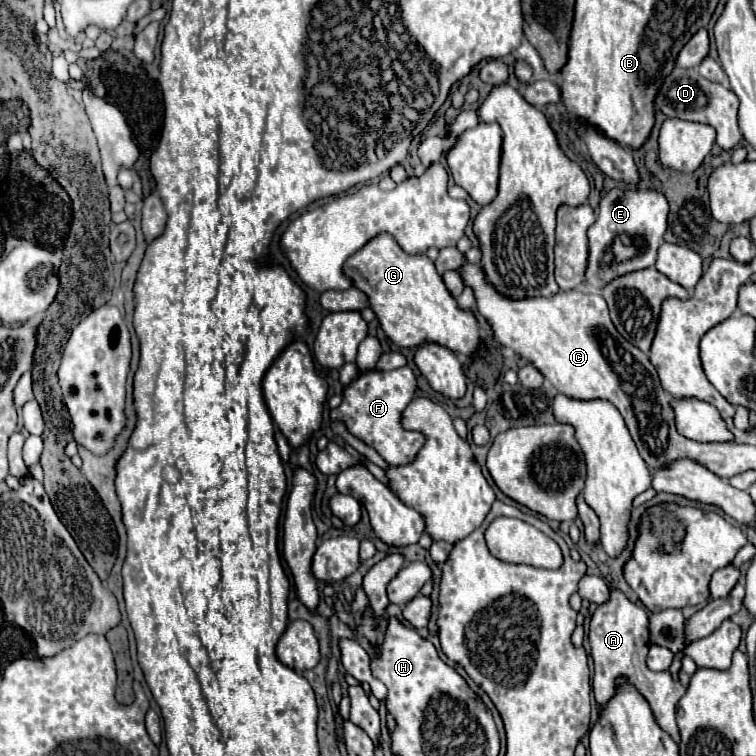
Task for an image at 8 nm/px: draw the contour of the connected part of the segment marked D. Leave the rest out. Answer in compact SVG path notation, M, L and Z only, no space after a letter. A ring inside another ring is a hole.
M674 67L674 71L666 77L666 81L664 81L662 89L660 89L656 109L666 113L668 117L678 117L678 119L686 119L686 121L712 125L716 129L716 133L718 133L716 143L724 151L730 151L730 149L738 147L738 143L742 139L742 131L740 131L738 119L736 119L738 97L728 87L724 87L720 83L710 83L708 79L698 75L698 69Z

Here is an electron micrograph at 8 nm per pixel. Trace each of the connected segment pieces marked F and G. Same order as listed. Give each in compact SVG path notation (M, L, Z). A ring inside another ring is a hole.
M408 365L394 371L372 369L358 373L358 377L344 387L342 405L330 411L330 419L342 421L356 439L374 447L390 467L412 463L426 443L426 437L420 431L406 431L402 427L402 411L416 397L416 387L416 375Z
M388 233L374 237L364 249L354 253L346 261L344 273L368 295L384 333L398 347L416 349L422 343L438 343L466 357L480 347L478 315L458 307L458 301L446 291L446 283L442 283L442 277L426 255L404 253Z

